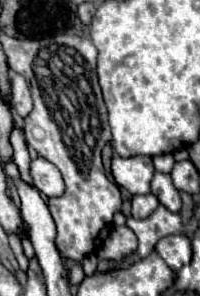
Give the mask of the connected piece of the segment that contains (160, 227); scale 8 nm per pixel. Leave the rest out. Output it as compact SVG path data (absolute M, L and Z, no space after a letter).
M159 206L149 218L127 218L127 226L137 236L137 254L145 258L155 248L157 240L169 234L181 234L181 214L173 214L171 210L165 210L165 206Z

